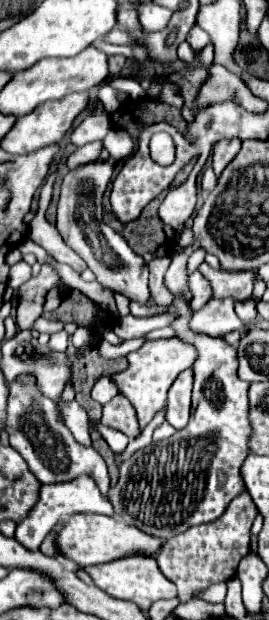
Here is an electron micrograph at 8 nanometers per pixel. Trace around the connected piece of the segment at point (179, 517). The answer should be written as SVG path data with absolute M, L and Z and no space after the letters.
M176 300L176 312L180 318L172 328L176 328L178 336L194 344L200 352L192 366L194 390L190 422L172 438L150 444L124 460L118 484L108 492L120 520L162 540L220 518L228 504L246 490L240 468L250 454L248 440L252 434L248 420L250 384L236 376L236 348L222 338L194 334L188 328L192 312L184 302Z

